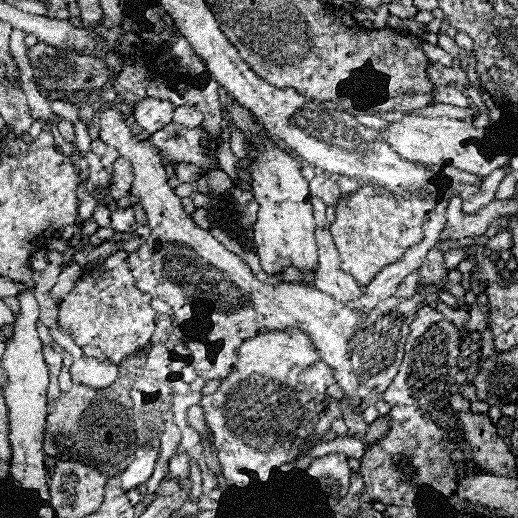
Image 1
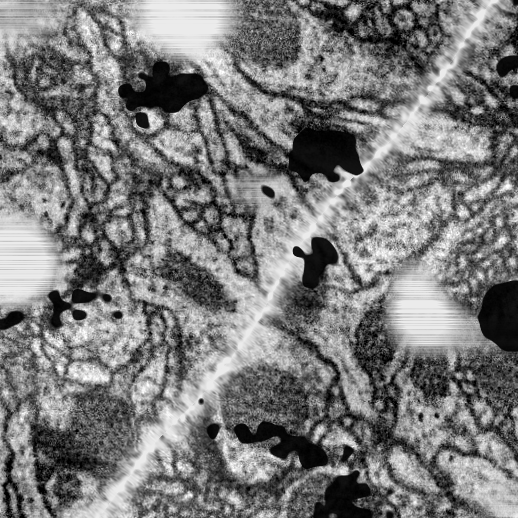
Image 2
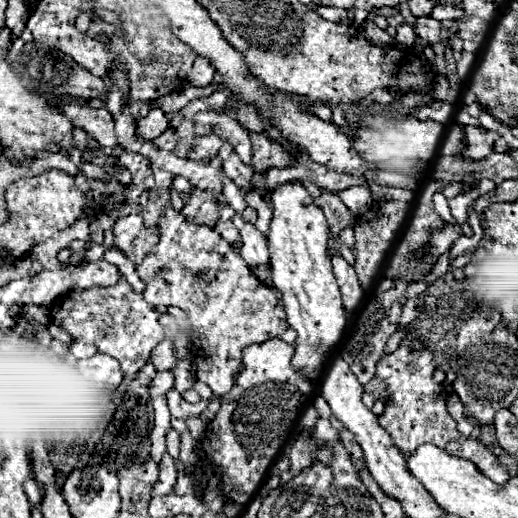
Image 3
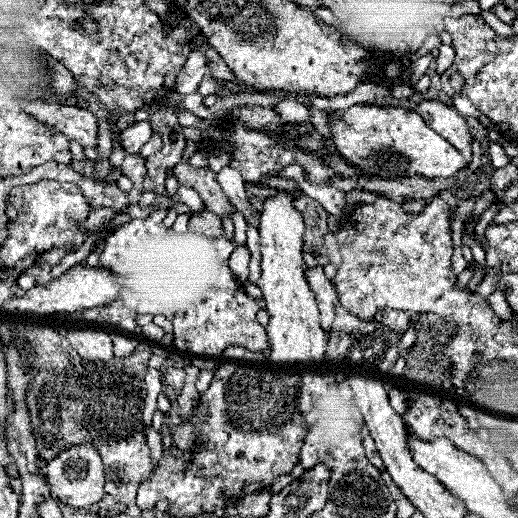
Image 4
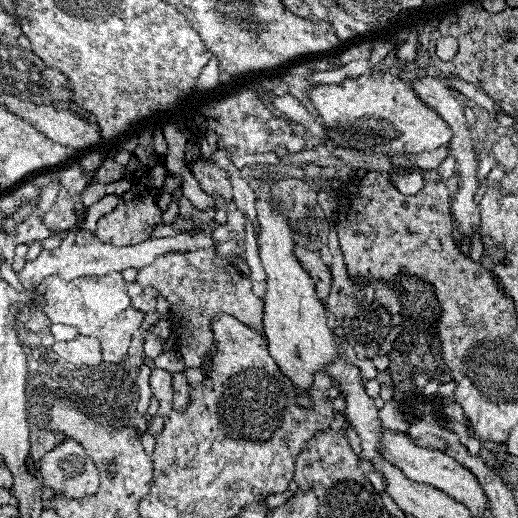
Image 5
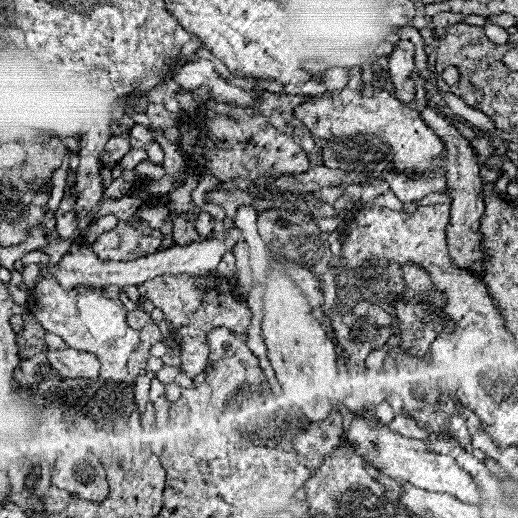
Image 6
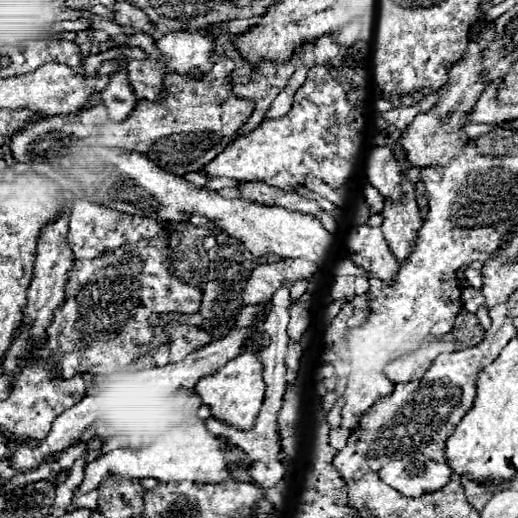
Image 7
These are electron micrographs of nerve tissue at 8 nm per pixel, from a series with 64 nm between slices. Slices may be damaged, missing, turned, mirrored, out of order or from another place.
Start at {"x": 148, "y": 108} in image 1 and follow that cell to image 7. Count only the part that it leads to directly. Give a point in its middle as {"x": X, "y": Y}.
{"x": 381, "y": 170}

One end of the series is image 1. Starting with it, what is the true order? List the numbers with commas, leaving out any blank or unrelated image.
1, 2, 3, 4, 5, 6, 7

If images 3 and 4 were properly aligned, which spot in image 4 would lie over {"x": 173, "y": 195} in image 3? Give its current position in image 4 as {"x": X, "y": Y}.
{"x": 167, "y": 199}

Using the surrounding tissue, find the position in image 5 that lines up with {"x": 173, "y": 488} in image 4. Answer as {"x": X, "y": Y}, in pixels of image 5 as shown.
{"x": 168, "y": 492}

